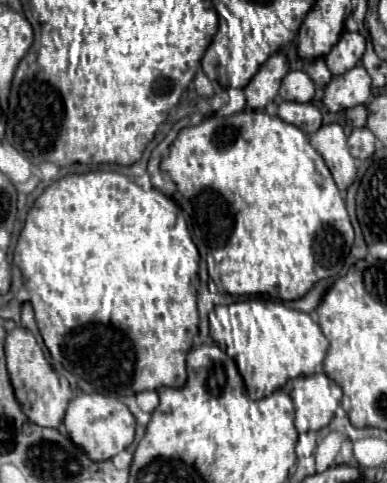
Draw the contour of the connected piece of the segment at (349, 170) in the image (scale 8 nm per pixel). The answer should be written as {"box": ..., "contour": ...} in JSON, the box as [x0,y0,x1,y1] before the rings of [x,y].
{"box":[310,123,356,191],"contour":[[[326,123],[316,133],[310,133],[310,145],[322,155],[340,191],[356,177],[356,163],[348,151],[344,129],[338,123]]]}

